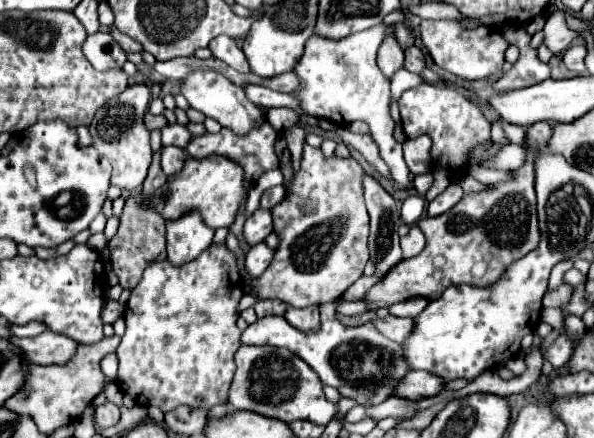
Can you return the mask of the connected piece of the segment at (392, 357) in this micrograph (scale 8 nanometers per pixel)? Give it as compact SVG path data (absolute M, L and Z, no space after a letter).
M321 304L321 328L315 334L295 330L285 318L263 318L243 330L241 344L291 350L319 374L323 384L337 388L341 396L355 398L359 404L385 402L391 396L391 382L409 372L407 362L403 362L403 348L397 342L383 338L371 322L357 328L343 326L335 318L335 304Z

